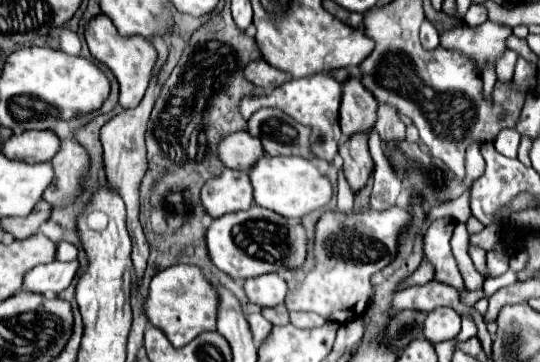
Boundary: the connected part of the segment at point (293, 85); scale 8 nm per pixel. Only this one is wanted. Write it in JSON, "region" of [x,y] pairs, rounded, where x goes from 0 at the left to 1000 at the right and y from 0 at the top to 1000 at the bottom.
{"region":[[[589,202],[589,207],[574,207],[563,218],[541,218],[522,229],[519,240],[511,240],[500,262],[485,262],[485,268],[448,268],[444,279],[444,312],[452,329],[463,329],[463,318],[470,318],[478,301],[489,296],[511,296],[519,307],[526,307],[530,318],[537,318],[544,334],[570,345],[578,356],[574,373],[574,417],[585,439],[600,439],[600,445],[615,445],[619,428],[626,423],[626,390],[633,378],[630,367],[630,345],[626,345],[626,296],[630,296],[630,229],[622,218],[615,218],[611,207]]]}

